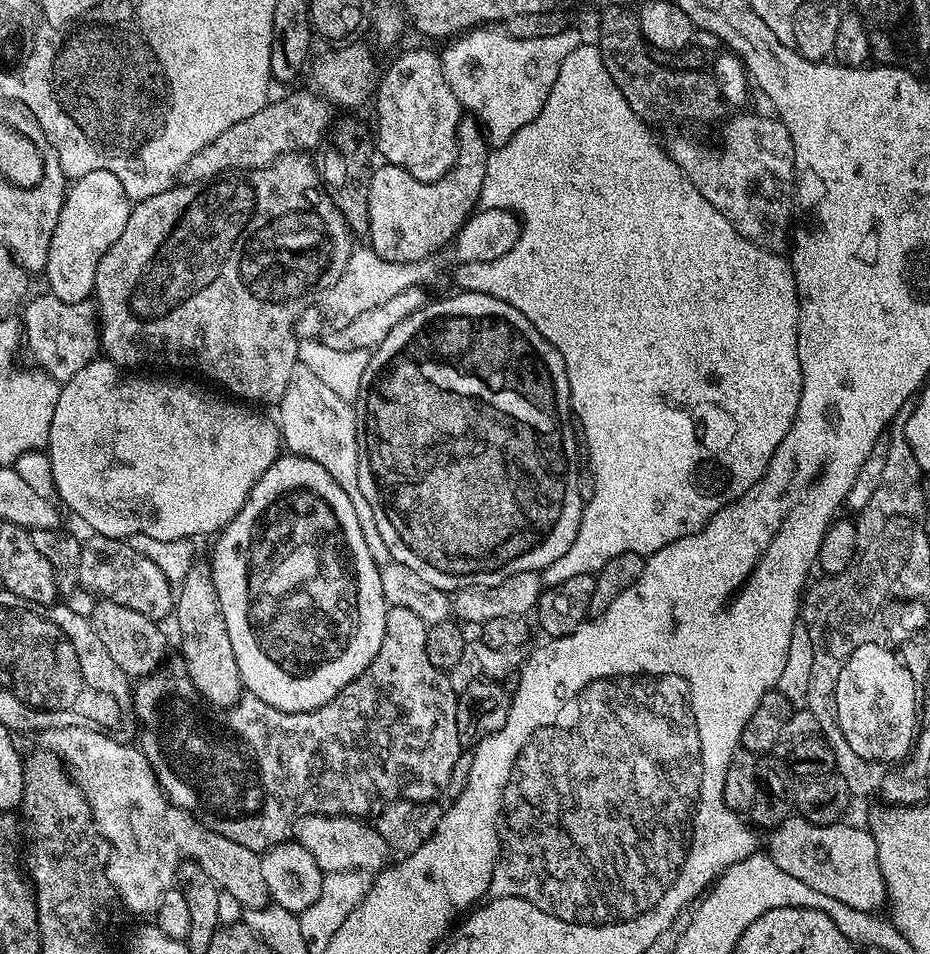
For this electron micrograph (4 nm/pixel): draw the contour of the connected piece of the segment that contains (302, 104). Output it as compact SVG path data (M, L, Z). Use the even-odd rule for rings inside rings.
M312 90L292 92L281 100L273 99L265 108L258 110L258 114L250 114L250 118L218 134L210 146L202 146L202 150L198 150L198 154L186 162L179 179L186 184L200 184L203 180L215 180L217 176L229 172L251 172L266 168L278 157L291 152L311 153L312 148L319 149L329 135L333 123L331 110L329 101Z

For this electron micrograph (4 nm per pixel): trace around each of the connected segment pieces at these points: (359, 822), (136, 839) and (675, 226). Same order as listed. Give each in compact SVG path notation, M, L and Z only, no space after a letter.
M306 816L294 829L295 839L318 862L325 874L358 870L365 874L375 874L390 860L390 849L386 838L367 819L354 816Z
M66 726L65 728L47 728L39 733L47 751L55 752L64 761L71 777L88 800L94 822L98 830L107 840L110 849L108 857L108 880L112 883L112 891L132 912L155 913L158 902L162 902L162 894L173 887L176 869L182 862L199 864L200 869L216 883L217 888L234 894L238 898L241 909L262 908L269 903L266 882L262 878L261 853L246 850L246 846L238 846L238 842L230 842L230 838L222 838L214 830L197 820L191 812L182 810L177 804L168 801L168 796L161 790L150 762L139 747L123 744L115 735L82 726Z
M581 42L566 54L558 78L554 78L554 90L550 90L550 98L546 98L546 106L542 106L538 118L526 122L506 146L488 153L480 204L516 213L522 229L518 242L514 242L510 254L502 254L502 258L494 258L494 262L470 262L455 269L456 280L463 291L481 292L514 306L546 342L556 347L566 362L572 410L583 443L584 440L588 443L587 463L588 460L592 463L592 497L589 500L587 497L583 505L578 534L574 542L570 542L570 550L544 568L542 579L548 586L567 582L577 574L598 573L618 554L636 552L647 558L670 542L699 532L718 510L742 498L742 494L762 478L774 450L778 450L778 442L786 438L798 414L802 394L802 366L798 362L800 303L791 263L783 255L759 248L742 238L725 216L718 214L718 210L698 194L690 178L684 176L662 144L648 132L651 132L649 125L636 117L626 98L622 98L622 90L614 86L614 78L606 71L599 47L595 43Z

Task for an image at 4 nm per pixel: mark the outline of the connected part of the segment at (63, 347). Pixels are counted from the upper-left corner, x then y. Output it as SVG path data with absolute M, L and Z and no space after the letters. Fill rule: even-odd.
M51 294L43 295L33 295L23 305L22 340L26 345L26 352L28 348L29 354L32 355L31 363L39 371L47 372L56 381L63 382L74 378L74 374L78 374L82 366L97 359L100 352L98 317L95 307L88 300L71 304L62 302Z

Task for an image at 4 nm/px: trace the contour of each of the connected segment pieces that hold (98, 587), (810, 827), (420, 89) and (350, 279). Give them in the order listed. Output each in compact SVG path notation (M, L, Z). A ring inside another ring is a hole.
M94 534L81 545L80 549L80 588L96 594L98 598L116 602L119 606L146 615L157 622L163 616L171 617L174 612L174 585L158 570L144 552L132 548L131 543L115 536Z
M799 814L789 815L781 819L780 828L772 832L771 858L790 878L806 882L806 886L818 890L818 894L838 898L838 902L846 902L846 906L854 906L854 910L879 913L880 907L885 907L888 891L878 862L878 846L867 827L855 828L844 823L815 824Z
M412 48L409 52L402 53L389 66L388 73L379 77L374 104L375 100L374 144L387 163L406 170L406 174L414 174L414 178L422 182L434 182L452 169L460 149L458 126L462 109L454 90L450 90L450 82L446 82L444 61L437 53L435 56L428 48Z
M370 246L357 247L346 262L346 270L324 292L318 292L300 308L300 317L296 319L296 334L300 340L314 340L326 334L328 330L339 330L342 326L350 325L358 314L365 313L374 307L380 307L396 294L401 294L408 287L427 285L432 276L431 259L399 264L386 262Z

